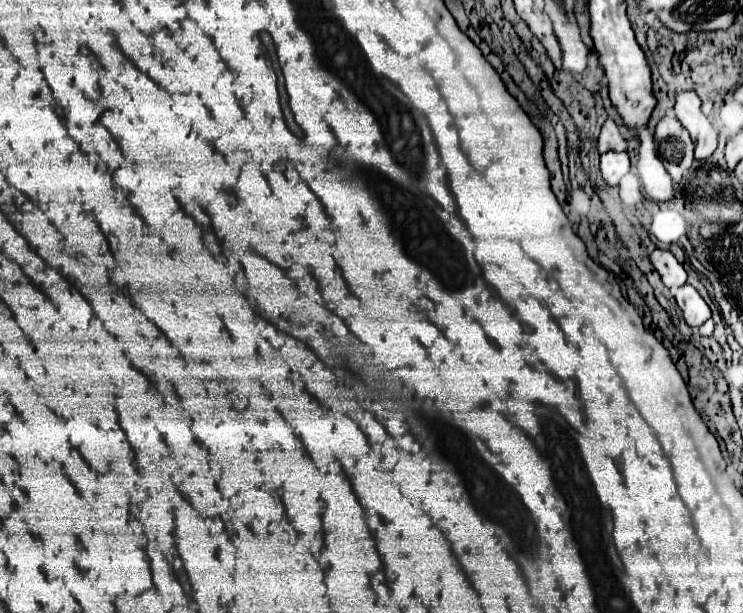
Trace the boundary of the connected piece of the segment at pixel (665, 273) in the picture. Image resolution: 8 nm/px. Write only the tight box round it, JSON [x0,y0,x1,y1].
[649,250,687,290]

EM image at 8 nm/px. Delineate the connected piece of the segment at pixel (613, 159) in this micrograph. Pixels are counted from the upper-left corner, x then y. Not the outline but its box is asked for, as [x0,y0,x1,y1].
[601,152,629,186]

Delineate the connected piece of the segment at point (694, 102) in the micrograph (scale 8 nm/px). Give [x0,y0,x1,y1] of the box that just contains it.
[675,92,717,160]

